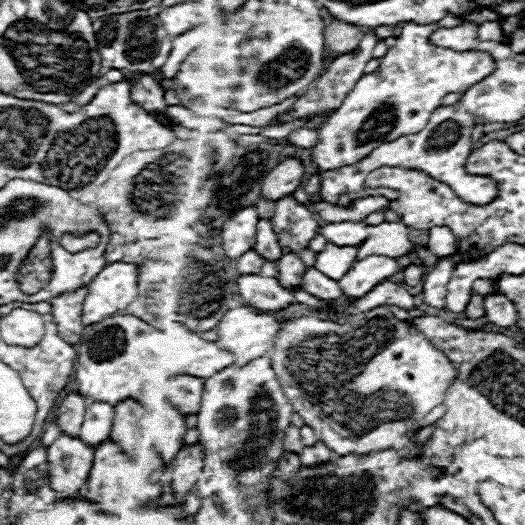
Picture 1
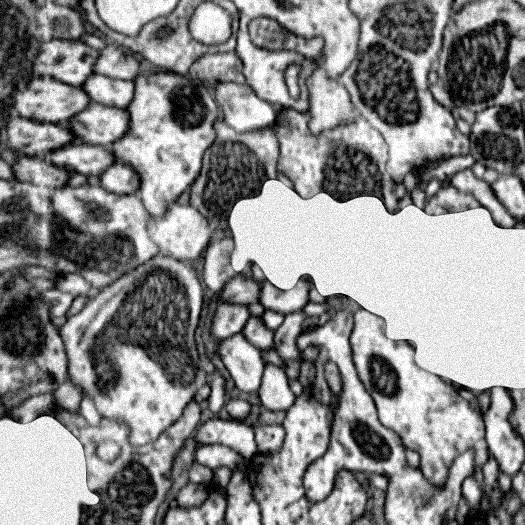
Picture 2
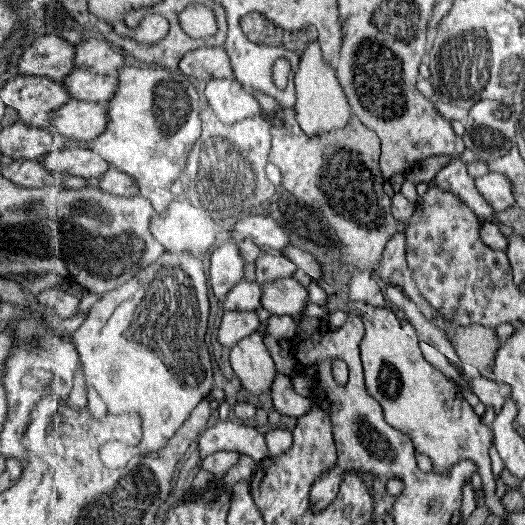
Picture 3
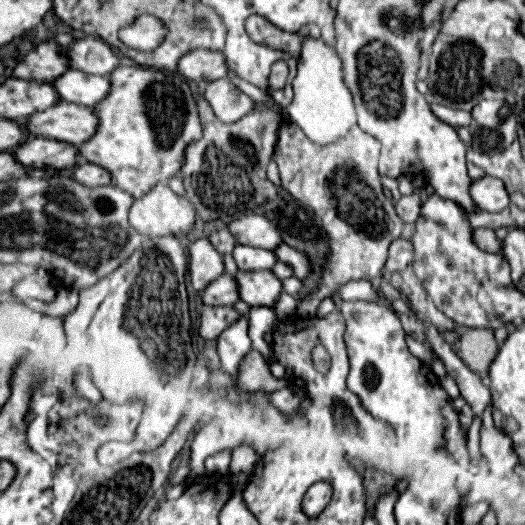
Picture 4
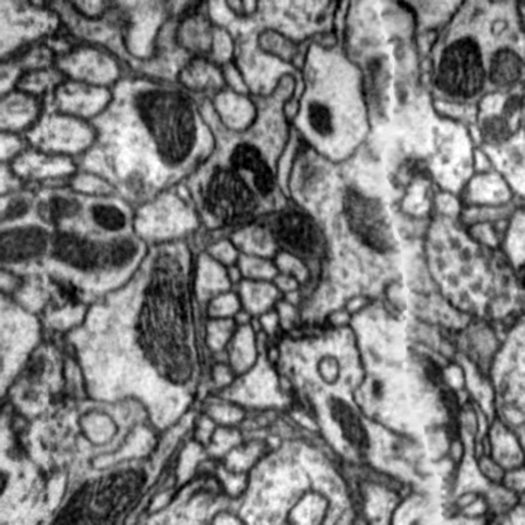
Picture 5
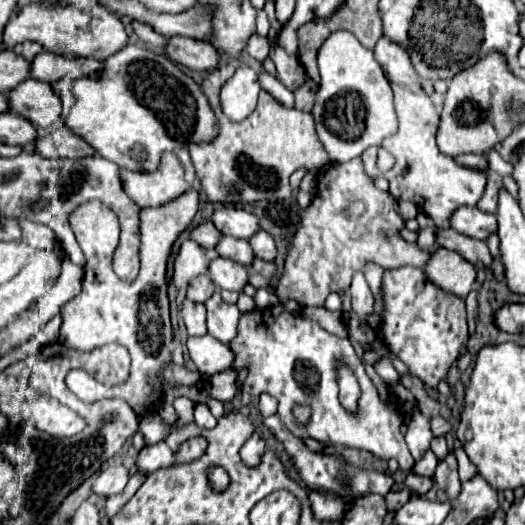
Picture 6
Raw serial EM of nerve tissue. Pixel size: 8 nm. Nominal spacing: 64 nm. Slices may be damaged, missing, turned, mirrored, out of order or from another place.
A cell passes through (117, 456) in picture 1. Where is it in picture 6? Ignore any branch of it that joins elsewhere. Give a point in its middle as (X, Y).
(0, 72)

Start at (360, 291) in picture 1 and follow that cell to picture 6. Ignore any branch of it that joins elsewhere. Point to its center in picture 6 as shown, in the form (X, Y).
(223, 320)

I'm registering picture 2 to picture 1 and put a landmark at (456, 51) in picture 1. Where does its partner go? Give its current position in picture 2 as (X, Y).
(459, 464)

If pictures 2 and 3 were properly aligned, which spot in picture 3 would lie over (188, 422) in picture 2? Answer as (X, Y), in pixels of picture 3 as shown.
(197, 427)

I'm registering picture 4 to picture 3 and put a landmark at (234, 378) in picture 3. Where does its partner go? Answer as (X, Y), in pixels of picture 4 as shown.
(217, 371)

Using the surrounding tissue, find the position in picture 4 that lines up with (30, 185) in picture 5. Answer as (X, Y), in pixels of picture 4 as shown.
(21, 173)

